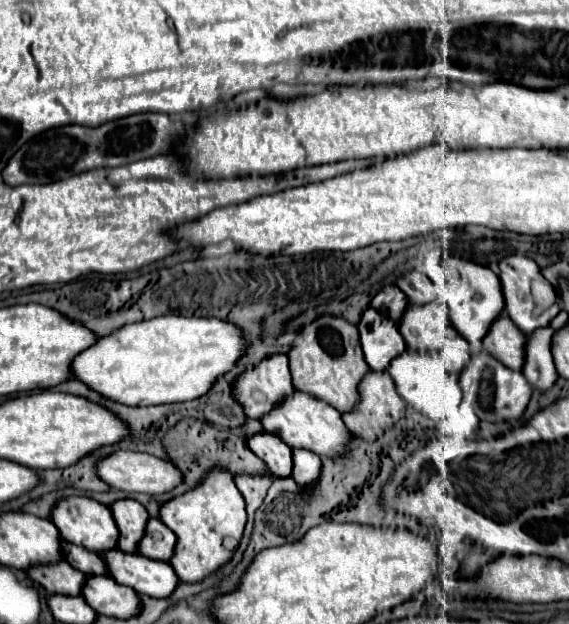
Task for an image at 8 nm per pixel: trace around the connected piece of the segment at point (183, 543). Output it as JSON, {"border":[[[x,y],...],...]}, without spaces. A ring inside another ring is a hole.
{"border":[[[215,468],[215,470],[207,470],[199,486],[165,502],[159,508],[159,520],[163,520],[165,526],[173,530],[173,534],[177,536],[173,556],[169,560],[175,574],[183,582],[199,582],[231,558],[231,552],[225,550],[221,542],[223,536],[241,540],[247,520],[245,500],[239,494],[231,474],[227,474],[227,470]]]}

